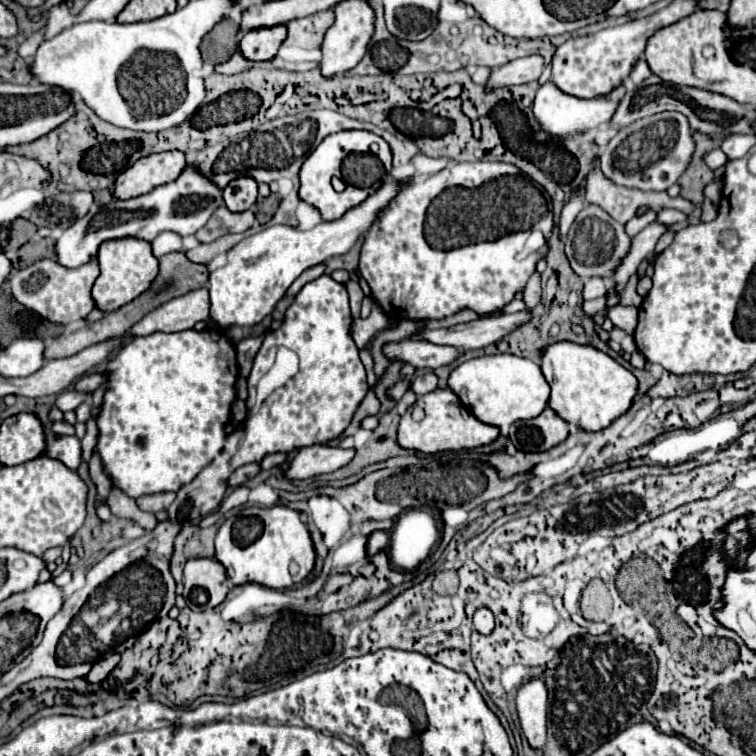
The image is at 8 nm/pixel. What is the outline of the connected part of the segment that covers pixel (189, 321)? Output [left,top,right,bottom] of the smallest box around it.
[134,289,208,333]

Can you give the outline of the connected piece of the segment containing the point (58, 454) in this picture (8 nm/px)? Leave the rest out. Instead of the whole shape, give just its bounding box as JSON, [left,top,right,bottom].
[46,435,82,471]

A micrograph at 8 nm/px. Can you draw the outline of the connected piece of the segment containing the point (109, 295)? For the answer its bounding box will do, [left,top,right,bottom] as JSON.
[92,237,158,313]

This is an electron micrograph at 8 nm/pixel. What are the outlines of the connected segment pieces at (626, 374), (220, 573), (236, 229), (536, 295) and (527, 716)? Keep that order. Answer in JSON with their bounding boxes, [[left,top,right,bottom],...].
[[540,341,638,431],[184,557,230,611],[196,205,254,243],[524,271,540,307],[516,677,548,749]]

